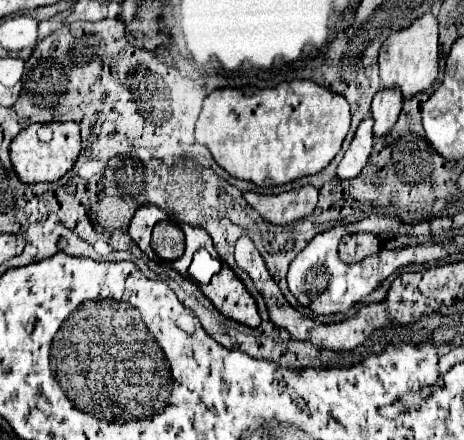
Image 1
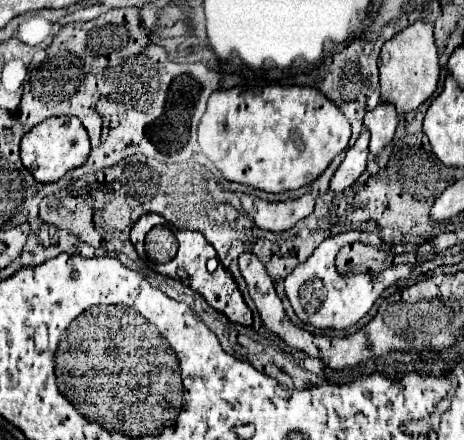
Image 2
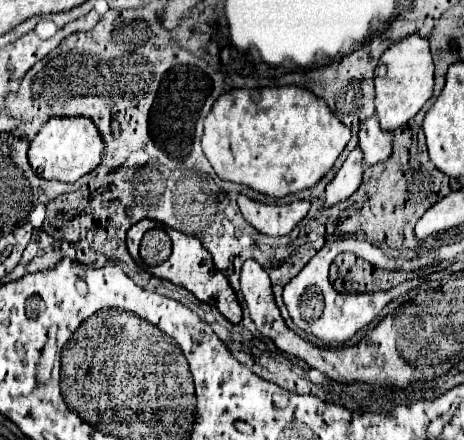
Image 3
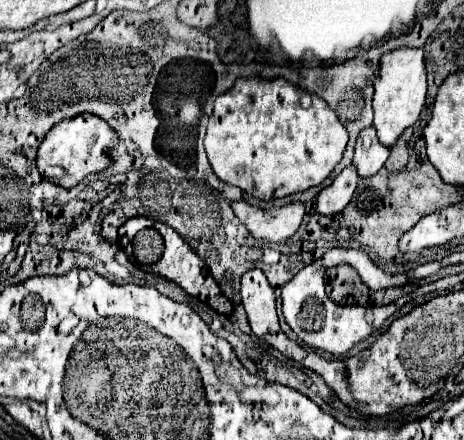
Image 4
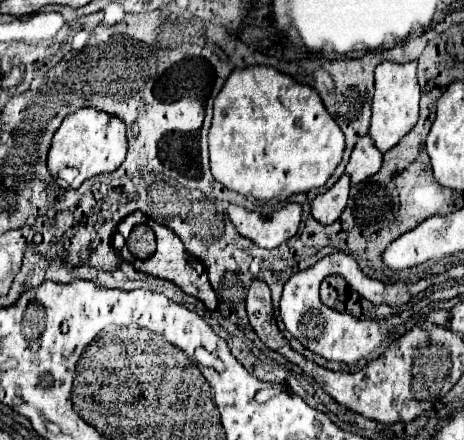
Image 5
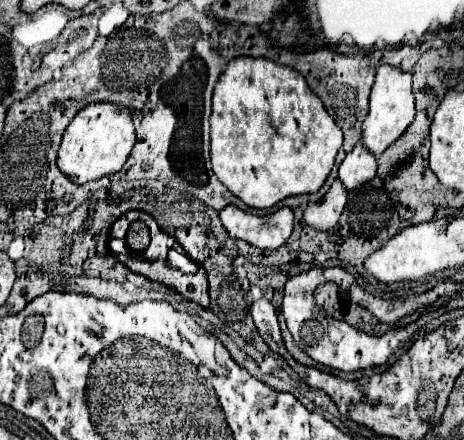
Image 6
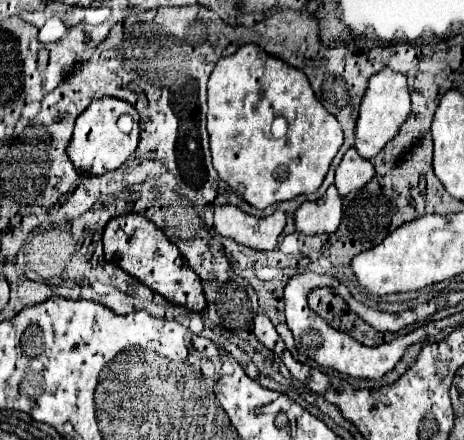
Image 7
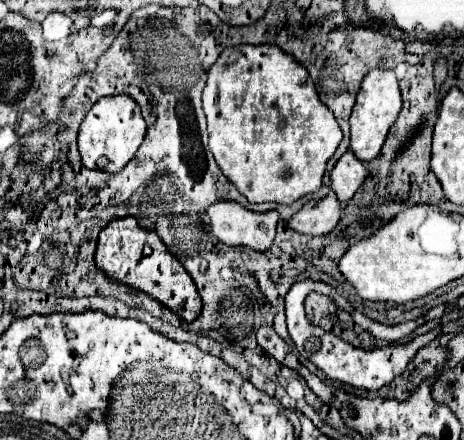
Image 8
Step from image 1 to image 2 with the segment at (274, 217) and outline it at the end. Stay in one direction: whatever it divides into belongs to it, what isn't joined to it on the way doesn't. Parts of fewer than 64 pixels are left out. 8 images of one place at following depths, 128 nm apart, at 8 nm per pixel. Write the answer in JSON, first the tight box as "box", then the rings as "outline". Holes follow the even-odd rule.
{"box":[242,194,314,232],"outline":[[[244,194],[242,206],[244,206],[246,214],[256,222],[258,228],[270,230],[270,232],[284,232],[284,230],[292,228],[298,220],[312,214],[314,196],[304,194],[294,200],[268,202],[268,200],[260,200],[252,194]]]}

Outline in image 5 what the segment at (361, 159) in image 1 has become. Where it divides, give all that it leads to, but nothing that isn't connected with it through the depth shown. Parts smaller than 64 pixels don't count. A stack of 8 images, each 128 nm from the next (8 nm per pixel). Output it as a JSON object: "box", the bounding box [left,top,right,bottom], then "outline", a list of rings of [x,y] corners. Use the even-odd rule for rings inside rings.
{"box":[312,174,350,224],"outline":[[[342,174],[340,180],[326,192],[318,194],[312,200],[312,216],[320,224],[332,224],[340,218],[340,214],[346,208],[348,202],[348,192],[350,192],[350,176]]]}

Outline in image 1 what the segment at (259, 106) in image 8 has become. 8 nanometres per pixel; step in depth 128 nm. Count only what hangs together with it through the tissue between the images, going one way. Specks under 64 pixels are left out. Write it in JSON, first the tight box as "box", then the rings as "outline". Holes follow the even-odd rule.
{"box":[196,80,350,186],"outline":[[[312,80],[282,82],[274,90],[260,90],[258,96],[246,96],[240,88],[222,88],[206,96],[198,124],[196,140],[204,144],[220,168],[240,180],[250,180],[258,186],[280,186],[296,178],[324,170],[340,152],[344,136],[350,128],[350,108],[340,94]]]}

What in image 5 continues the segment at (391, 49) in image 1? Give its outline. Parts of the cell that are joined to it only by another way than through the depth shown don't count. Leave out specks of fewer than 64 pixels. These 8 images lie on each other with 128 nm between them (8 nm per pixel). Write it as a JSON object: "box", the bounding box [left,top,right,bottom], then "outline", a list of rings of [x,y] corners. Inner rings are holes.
{"box":[370,62,420,152],"outline":[[[380,62],[374,72],[374,98],[372,98],[372,124],[370,124],[370,138],[374,140],[380,152],[388,152],[392,146],[406,136],[414,124],[418,122],[418,102],[420,102],[420,88],[416,78],[416,62]]]}

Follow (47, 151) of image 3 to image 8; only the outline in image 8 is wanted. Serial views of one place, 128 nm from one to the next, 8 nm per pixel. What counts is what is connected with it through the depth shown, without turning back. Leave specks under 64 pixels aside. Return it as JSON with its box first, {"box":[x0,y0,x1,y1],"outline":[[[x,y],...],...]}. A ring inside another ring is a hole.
{"box":[78,94,146,172],"outline":[[[116,94],[100,98],[78,130],[78,152],[80,160],[86,168],[102,170],[102,172],[118,172],[122,170],[140,148],[146,134],[146,122],[140,114],[140,108],[128,94]]]}

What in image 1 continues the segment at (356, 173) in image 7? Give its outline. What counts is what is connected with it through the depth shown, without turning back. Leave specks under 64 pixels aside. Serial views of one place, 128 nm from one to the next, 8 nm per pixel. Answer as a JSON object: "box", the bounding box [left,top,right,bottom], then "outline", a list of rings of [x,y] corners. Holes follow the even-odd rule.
{"box":[372,88,402,134],"outline":[[[380,88],[372,100],[372,118],[374,118],[374,134],[386,134],[398,120],[402,110],[402,96],[398,88]]]}

